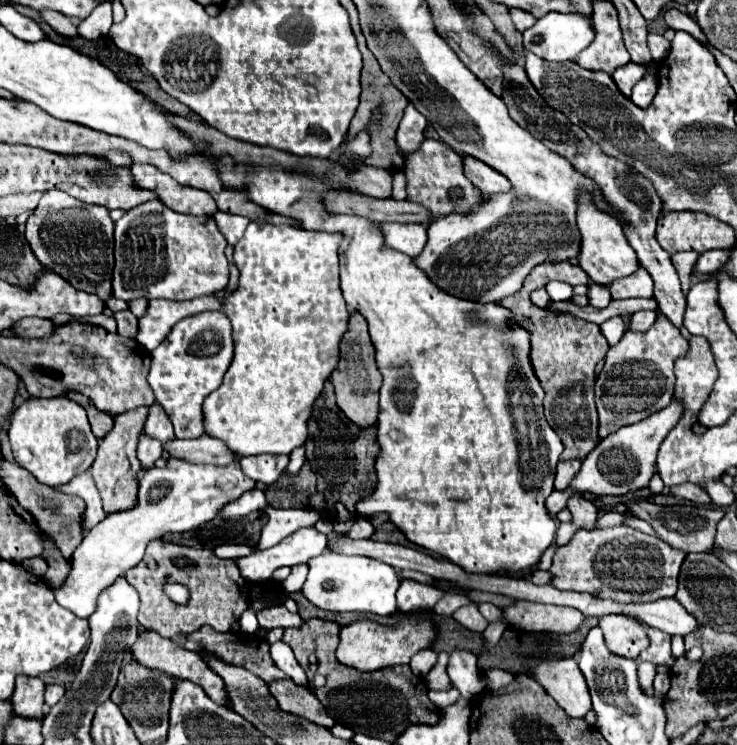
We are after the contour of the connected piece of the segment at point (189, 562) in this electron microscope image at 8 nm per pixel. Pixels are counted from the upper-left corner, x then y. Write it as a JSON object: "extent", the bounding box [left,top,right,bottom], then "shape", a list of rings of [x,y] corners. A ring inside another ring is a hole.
{"extent":[126,540,250,640],"shape":[[[154,540],[152,544],[148,544],[142,562],[126,572],[126,580],[140,592],[140,626],[144,626],[146,630],[154,630],[168,640],[172,640],[174,636],[196,632],[204,624],[212,626],[216,632],[232,630],[232,624],[238,622],[240,616],[250,608],[250,598],[248,586],[236,584],[230,576],[230,570],[236,570],[236,566],[232,562],[216,558],[212,550],[196,550]],[[170,582],[180,582],[190,590],[190,598],[184,606],[176,606],[164,594],[164,584]]]}

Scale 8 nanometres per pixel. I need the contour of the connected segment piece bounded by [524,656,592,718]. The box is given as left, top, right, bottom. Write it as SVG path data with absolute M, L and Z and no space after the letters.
M524 656L532 678L566 710L572 718L584 718L590 710L590 692L580 666L574 658L560 660L536 660L534 656Z

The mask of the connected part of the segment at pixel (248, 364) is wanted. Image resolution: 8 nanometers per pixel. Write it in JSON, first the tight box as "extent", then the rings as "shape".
{"extent":[136,222,348,458],"shape":[[[250,222],[250,226],[246,228],[244,236],[240,238],[240,242],[234,246],[234,262],[240,270],[240,284],[238,284],[238,290],[226,300],[226,302],[220,302],[216,300],[214,296],[200,296],[196,300],[188,300],[188,302],[170,302],[170,300],[152,300],[150,306],[148,306],[148,312],[146,316],[140,318],[140,332],[136,336],[136,342],[140,342],[146,350],[154,350],[172,330],[172,326],[178,322],[178,320],[184,320],[188,316],[194,316],[194,314],[200,314],[200,312],[206,312],[206,310],[218,310],[218,312],[224,312],[232,324],[232,340],[234,340],[234,358],[232,358],[232,364],[220,384],[218,390],[214,390],[206,400],[204,400],[204,434],[212,436],[212,438],[218,438],[222,440],[228,450],[232,450],[236,456],[244,458],[244,456],[252,456],[252,454],[290,454],[296,446],[302,446],[308,438],[308,430],[306,430],[306,420],[310,418],[310,408],[314,404],[314,400],[320,396],[322,392],[322,386],[324,386],[324,380],[332,374],[332,370],[336,368],[336,362],[338,362],[338,342],[342,338],[342,334],[346,332],[346,324],[348,324],[348,306],[342,298],[342,292],[340,292],[340,260],[338,260],[338,248],[340,248],[340,240],[342,236],[336,236],[336,234],[330,234],[330,232],[304,232],[302,228],[294,228],[294,226],[272,226],[272,224],[266,224],[266,226],[258,226],[254,222]]]}

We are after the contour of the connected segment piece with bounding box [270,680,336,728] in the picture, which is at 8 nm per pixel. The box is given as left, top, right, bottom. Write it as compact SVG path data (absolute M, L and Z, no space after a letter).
M276 680L270 684L270 692L284 712L292 712L324 728L332 728L332 724L336 724L310 688L300 688L300 684L292 684L292 680Z

